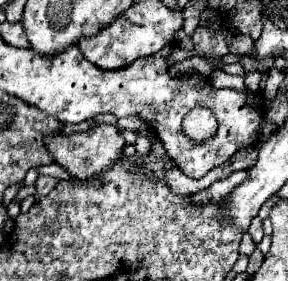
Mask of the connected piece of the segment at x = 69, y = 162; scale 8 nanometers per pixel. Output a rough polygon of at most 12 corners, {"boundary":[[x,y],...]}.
{"boundary":[[117,126],[45,136],[55,162],[81,180],[123,154]]}

